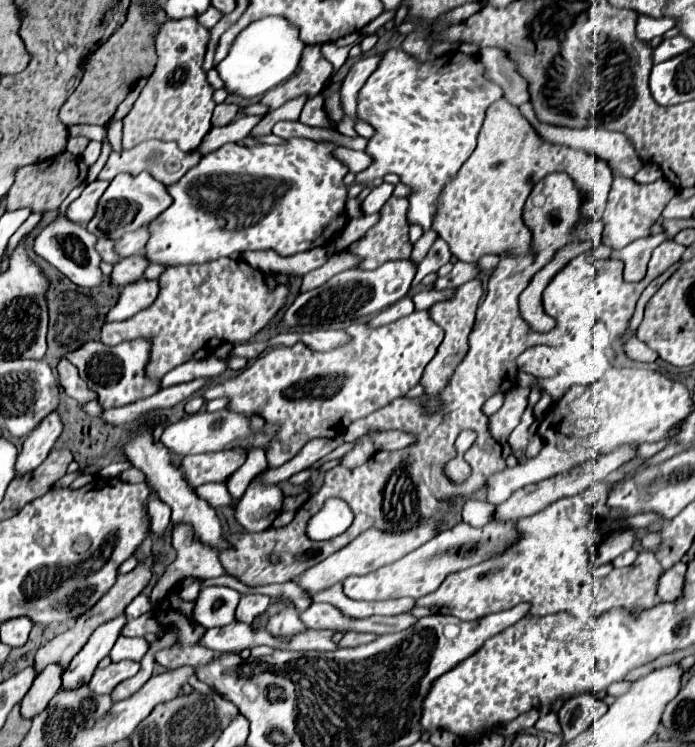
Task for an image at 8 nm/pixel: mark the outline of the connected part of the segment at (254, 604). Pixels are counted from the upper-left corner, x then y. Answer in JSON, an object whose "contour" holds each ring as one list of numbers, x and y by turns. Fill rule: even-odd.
{"contour":[[242,594,240,604,236,608,236,620,244,624,254,624,266,612,270,598,264,594]]}

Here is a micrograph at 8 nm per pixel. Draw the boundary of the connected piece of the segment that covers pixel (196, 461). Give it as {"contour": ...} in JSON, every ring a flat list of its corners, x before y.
{"contour":[[242,450,212,452,212,454,194,454,182,460,182,470,188,476,188,482,198,488,210,482,228,480,242,464,246,456]]}

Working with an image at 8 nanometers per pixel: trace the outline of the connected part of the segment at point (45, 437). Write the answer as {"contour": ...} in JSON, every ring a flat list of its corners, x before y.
{"contour":[[52,412,50,416,46,416,34,428,34,432,26,438,26,442,22,444,22,450,18,454,16,478,32,472,34,468,38,468,46,460,46,456,52,450,60,432,62,432,62,422,60,422,58,412]]}

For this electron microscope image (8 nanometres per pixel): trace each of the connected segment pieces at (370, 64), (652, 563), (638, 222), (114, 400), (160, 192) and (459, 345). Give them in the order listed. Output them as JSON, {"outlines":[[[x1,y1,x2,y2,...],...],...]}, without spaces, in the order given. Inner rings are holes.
{"outlines":[[[366,56,366,58,360,58,348,72,348,76,344,78,342,82,342,104,344,104,344,110,346,110,346,118,344,122,338,126,338,130,342,134,348,134,350,137,357,137,356,130,354,130,354,116,356,116,356,96,358,96,358,90,364,86,364,82,368,80,368,76,376,70,380,62,380,56]],[[640,552,640,556,636,558,636,562,628,568,616,568,612,570,600,588,600,594,596,598,596,608,594,608,594,616,600,616,612,608,624,608,628,606,628,612,640,612,644,608,652,608,658,604,656,600,656,584,658,578,662,576,662,566,658,564,658,558,650,552]],[[614,176,608,200,606,200,606,210,604,210,604,232,602,232,602,244,612,248,612,250,622,250,636,238,646,238,650,236,650,228,658,222,664,206,670,202,670,198,676,194,676,188,668,184,668,180,660,178,652,184,636,184,630,178,624,176]],[[128,340,118,346,86,342,78,350,68,352,68,360,78,368,80,378,86,380,88,388,98,392,98,402,102,408,126,406,160,390,160,380,146,376,146,366,150,360,150,340]],[[140,172,138,176,130,174,118,174,110,186,106,188,104,196,100,198,96,216,88,224,88,232,94,236,110,236,112,240,120,240,124,234,138,230,140,226,148,224,160,212,164,212,172,204,172,196,168,194,166,186,160,184,152,174]],[[474,278,474,280,466,282,466,284,462,284,452,300,438,302,438,304,434,304,434,306,429,309,432,320,434,320,440,328,444,328,446,336,444,336,444,340,442,340,442,344,440,344,436,356,434,356,434,358,430,360,430,364,426,366,424,376,422,376,422,380,420,380,420,384,426,388,426,394,436,394,436,392,440,392,440,390,448,384,448,380,450,380,454,368,458,366,458,362,464,358,464,352,468,350,468,336,470,336,472,326,474,326,474,316,476,316,476,308,478,308,480,296,482,296,482,286,480,286,480,282]]]}

